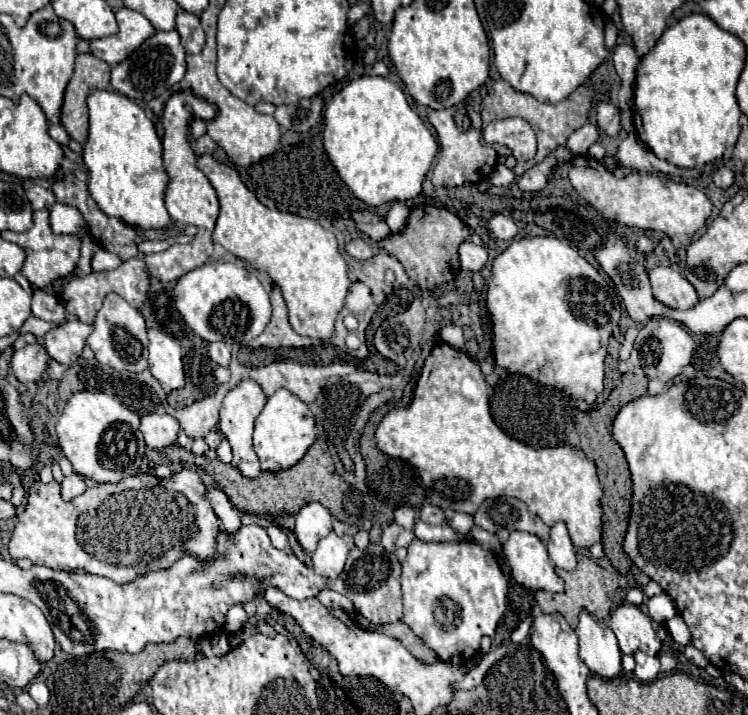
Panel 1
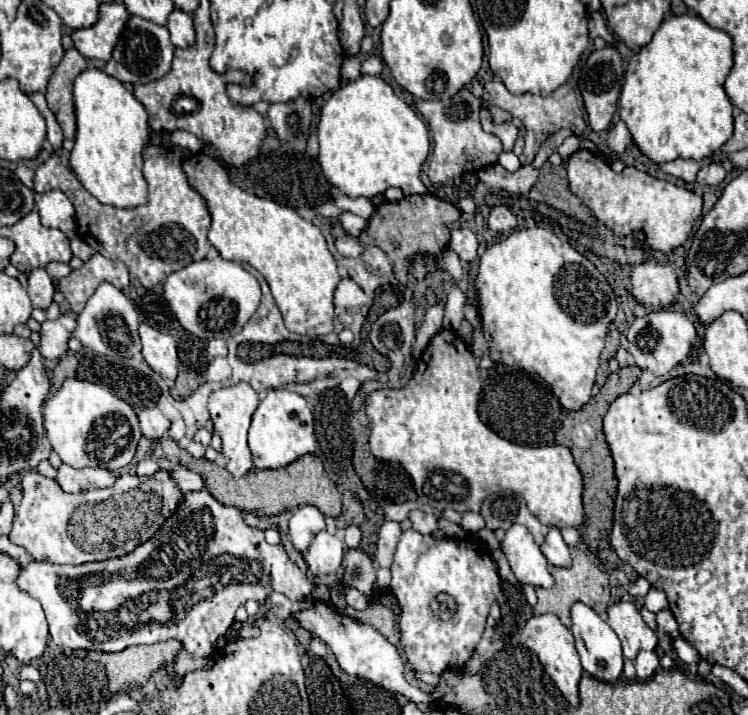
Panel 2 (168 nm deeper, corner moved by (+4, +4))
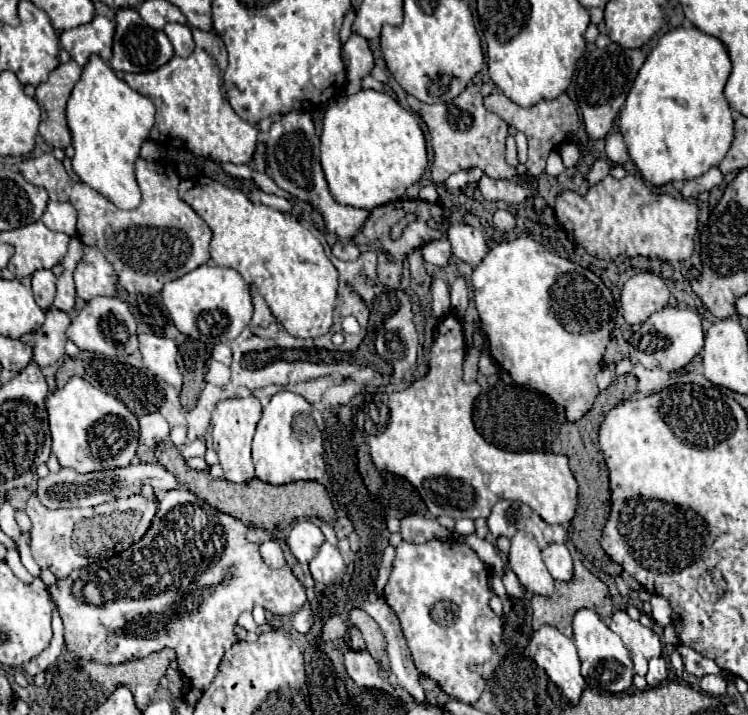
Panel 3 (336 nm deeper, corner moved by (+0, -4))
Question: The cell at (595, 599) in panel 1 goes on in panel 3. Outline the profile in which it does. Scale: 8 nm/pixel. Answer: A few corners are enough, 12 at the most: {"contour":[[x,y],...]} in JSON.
{"contour":[[580,560],[552,596],[532,596],[532,628],[572,638],[580,608],[612,616],[608,586]]}

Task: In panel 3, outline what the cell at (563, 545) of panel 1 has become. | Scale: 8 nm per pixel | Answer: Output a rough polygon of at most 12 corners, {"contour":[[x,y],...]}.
{"contour":[[550,544],[542,558],[554,580],[574,574],[566,544]]}

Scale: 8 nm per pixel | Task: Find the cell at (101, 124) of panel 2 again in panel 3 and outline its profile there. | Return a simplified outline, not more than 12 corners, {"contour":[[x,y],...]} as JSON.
{"contour":[[92,54],[66,120],[72,168],[122,210],[154,104]]}

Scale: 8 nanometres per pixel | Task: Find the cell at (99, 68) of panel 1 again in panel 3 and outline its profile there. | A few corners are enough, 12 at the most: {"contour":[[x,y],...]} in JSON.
{"contour":[[56,66],[38,84],[44,112],[38,134],[52,148],[68,148],[66,102],[82,68]]}

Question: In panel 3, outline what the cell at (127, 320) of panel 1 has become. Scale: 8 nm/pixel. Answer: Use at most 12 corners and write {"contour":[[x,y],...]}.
{"contour":[[96,296],[66,330],[100,356],[138,350],[136,320],[120,298]]}

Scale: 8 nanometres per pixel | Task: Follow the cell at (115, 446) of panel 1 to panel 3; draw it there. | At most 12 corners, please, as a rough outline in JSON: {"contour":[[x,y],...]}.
{"contour":[[72,376],[46,398],[52,454],[80,474],[128,466],[138,418]]}

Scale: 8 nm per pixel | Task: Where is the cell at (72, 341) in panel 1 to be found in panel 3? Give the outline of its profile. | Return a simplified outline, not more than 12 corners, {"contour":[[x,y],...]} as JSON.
{"contour":[[56,306],[46,310],[40,332],[24,336],[40,368],[64,356],[70,318]]}

